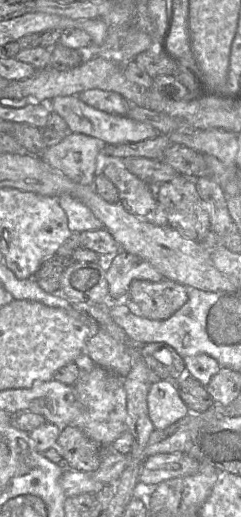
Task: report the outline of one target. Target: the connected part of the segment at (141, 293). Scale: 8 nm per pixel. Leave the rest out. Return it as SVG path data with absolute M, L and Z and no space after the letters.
M133 280L122 303L134 315L165 320L182 308L188 299L188 288L178 282Z

